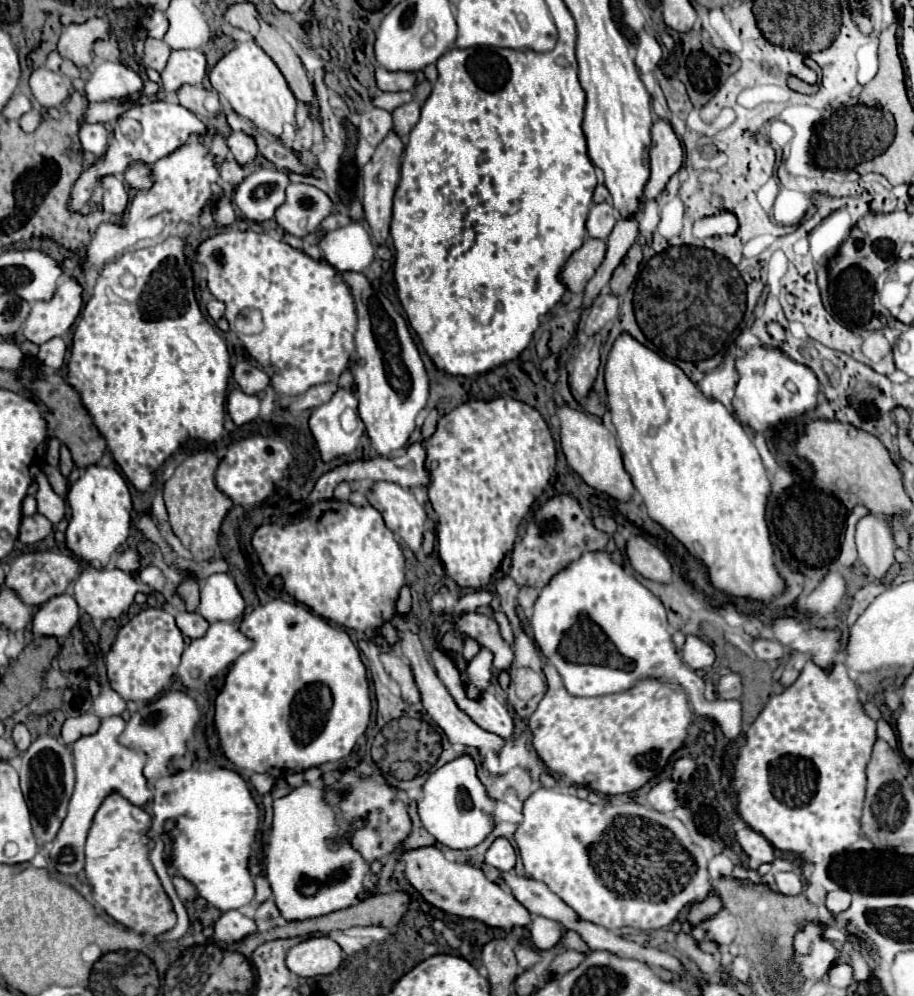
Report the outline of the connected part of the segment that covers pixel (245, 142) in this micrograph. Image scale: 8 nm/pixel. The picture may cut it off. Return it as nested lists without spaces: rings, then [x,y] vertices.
[[[233,131],[229,135],[227,143],[229,143],[229,149],[231,149],[231,153],[235,155],[235,159],[239,163],[249,163],[257,155],[257,143],[255,143],[255,139],[251,135],[243,133],[243,131]]]

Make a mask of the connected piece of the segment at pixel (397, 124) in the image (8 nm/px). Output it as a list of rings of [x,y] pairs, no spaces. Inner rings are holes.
[[[417,101],[405,103],[401,107],[397,107],[393,111],[393,129],[397,131],[397,135],[407,141],[407,133],[413,129],[413,125],[419,121],[419,113],[421,113],[421,105]]]

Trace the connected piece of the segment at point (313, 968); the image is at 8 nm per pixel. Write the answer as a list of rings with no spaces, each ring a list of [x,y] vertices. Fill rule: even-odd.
[[[311,937],[287,953],[287,969],[299,977],[333,973],[341,965],[341,947],[331,937]]]

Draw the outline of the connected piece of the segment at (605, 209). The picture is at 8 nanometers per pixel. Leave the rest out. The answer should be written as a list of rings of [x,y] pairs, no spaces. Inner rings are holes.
[[[593,203],[593,207],[589,209],[589,217],[587,217],[587,233],[589,237],[599,237],[599,239],[607,239],[609,233],[615,227],[615,209],[609,203]]]

